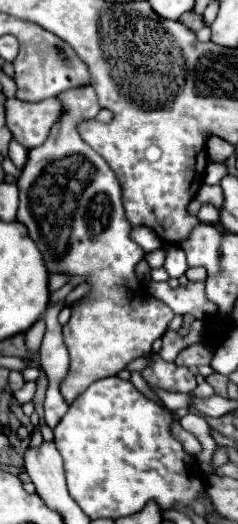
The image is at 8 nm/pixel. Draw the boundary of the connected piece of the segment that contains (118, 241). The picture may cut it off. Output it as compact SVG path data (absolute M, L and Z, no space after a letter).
M92 86L74 88L62 92L58 98L62 100L66 114L52 128L48 140L42 146L30 150L28 164L24 166L22 176L18 180L20 190L18 220L28 228L28 234L38 246L48 272L86 276L86 284L90 284L90 290L84 294L84 298L80 298L70 306L72 316L64 326L64 342L70 352L70 374L62 382L62 396L68 402L72 402L94 380L114 376L120 370L124 370L132 360L150 354L152 342L166 332L168 322L174 318L174 312L168 304L162 304L162 300L150 296L142 288L136 276L136 264L144 258L146 252L130 238L132 226L128 224L124 214L122 186L112 168L106 164L106 160L100 154L96 154L86 142L82 142L76 130L76 124L80 120L84 120L86 116L96 116L100 112L94 88Z

